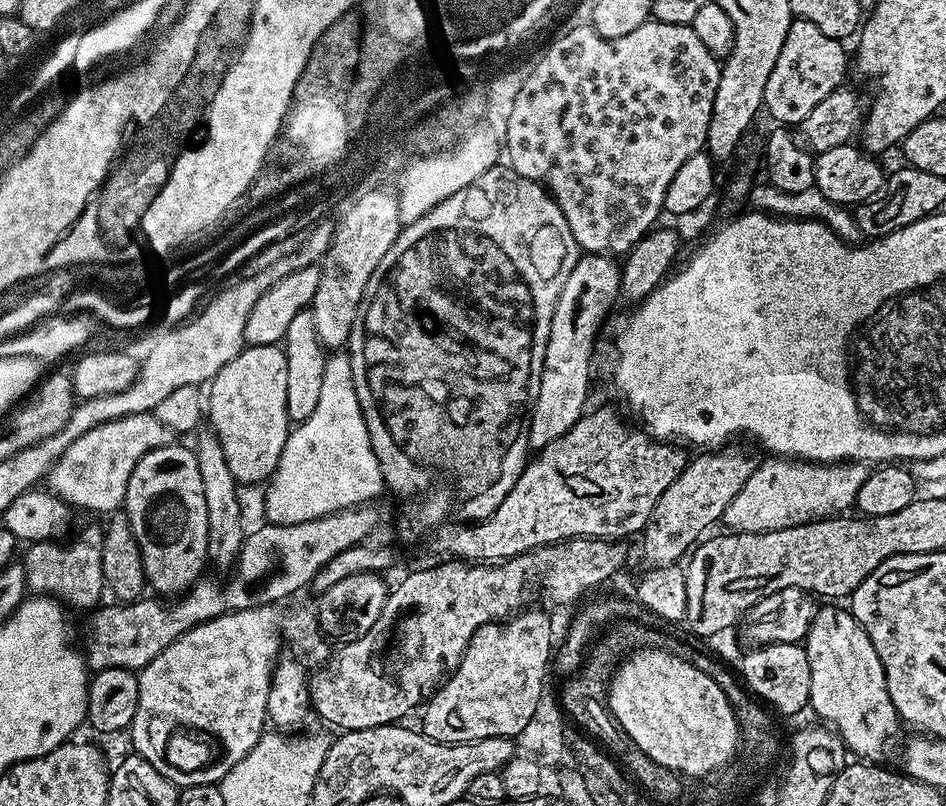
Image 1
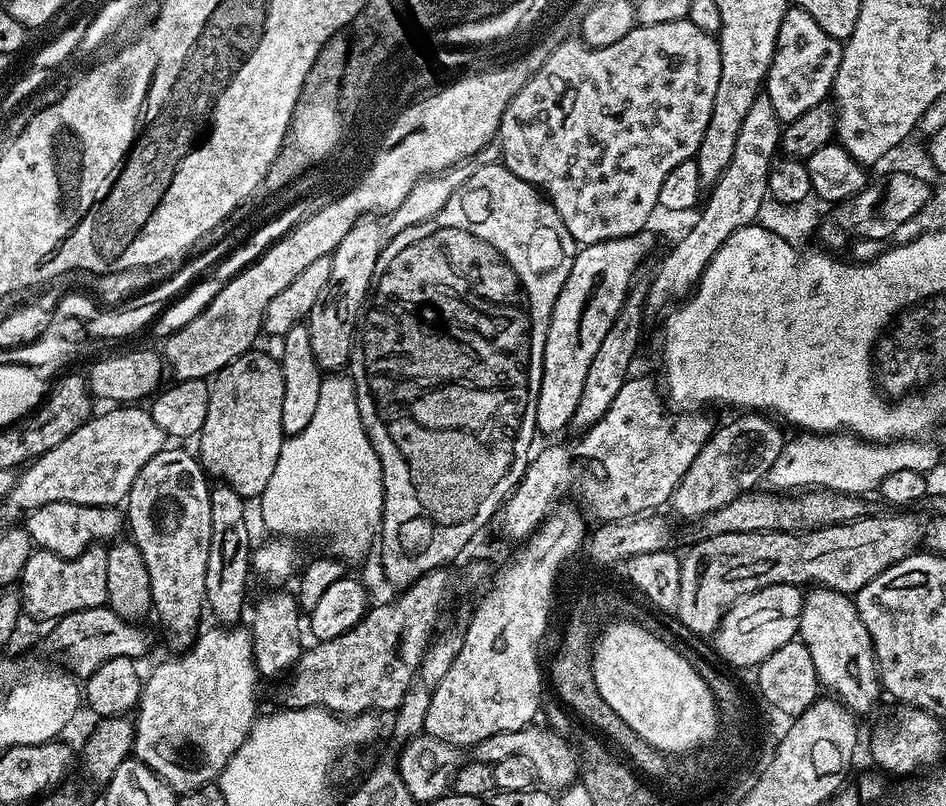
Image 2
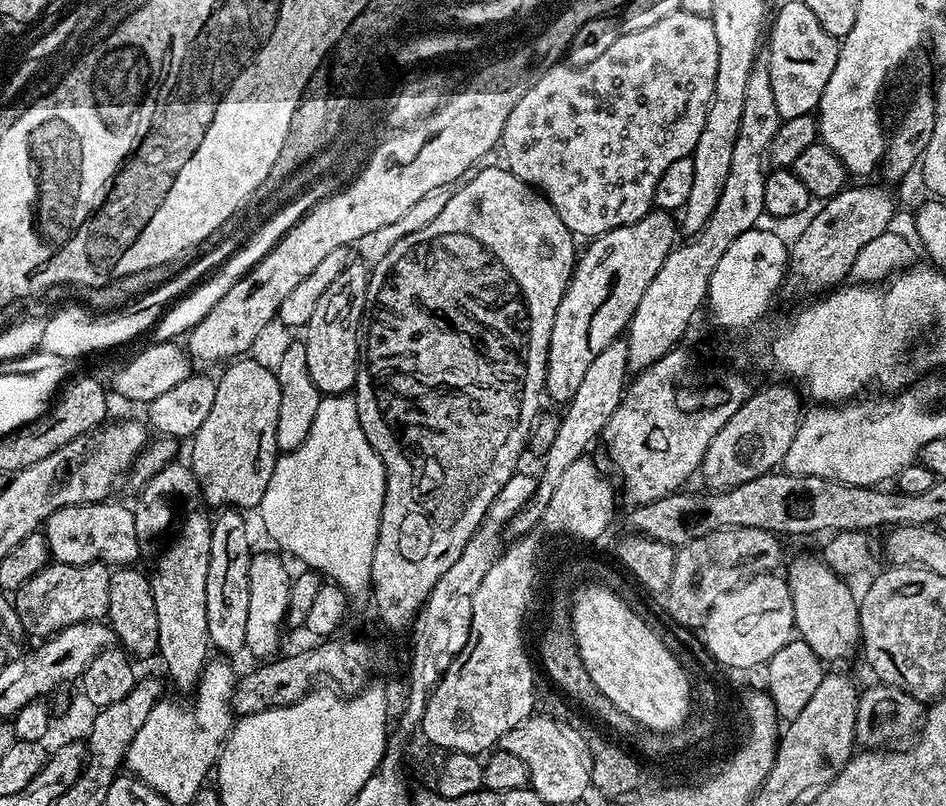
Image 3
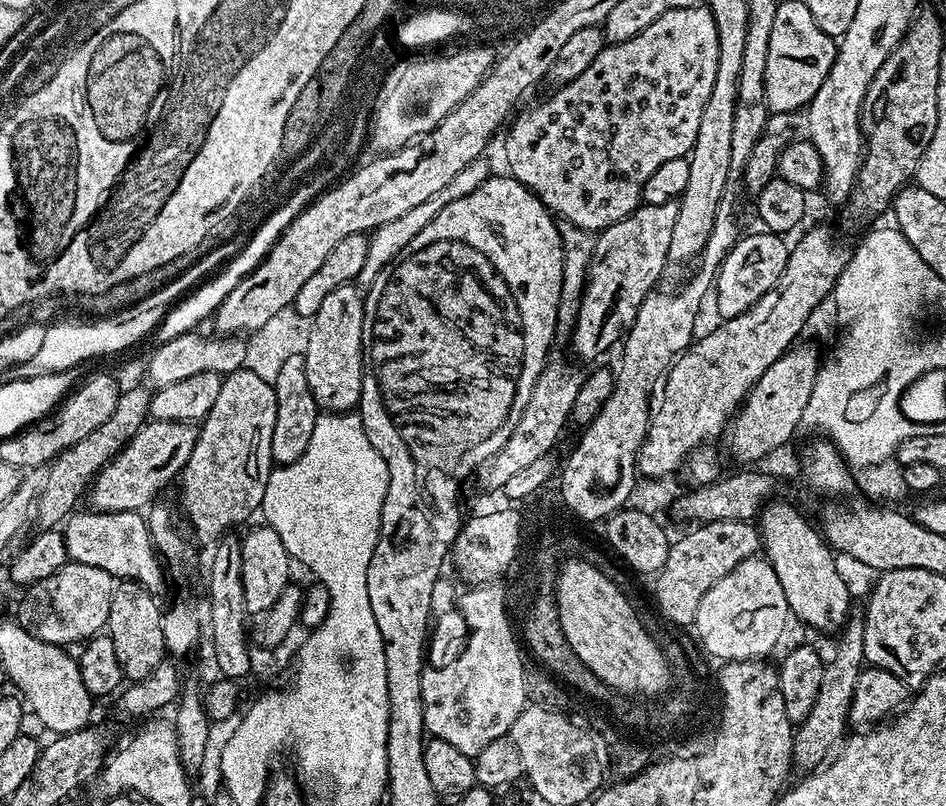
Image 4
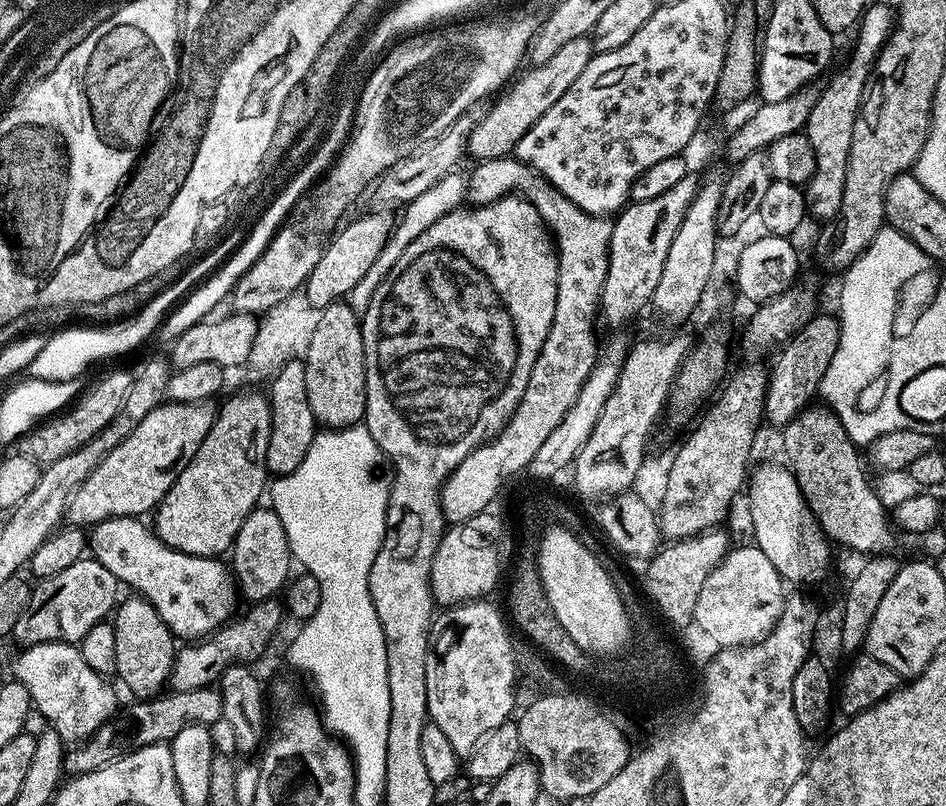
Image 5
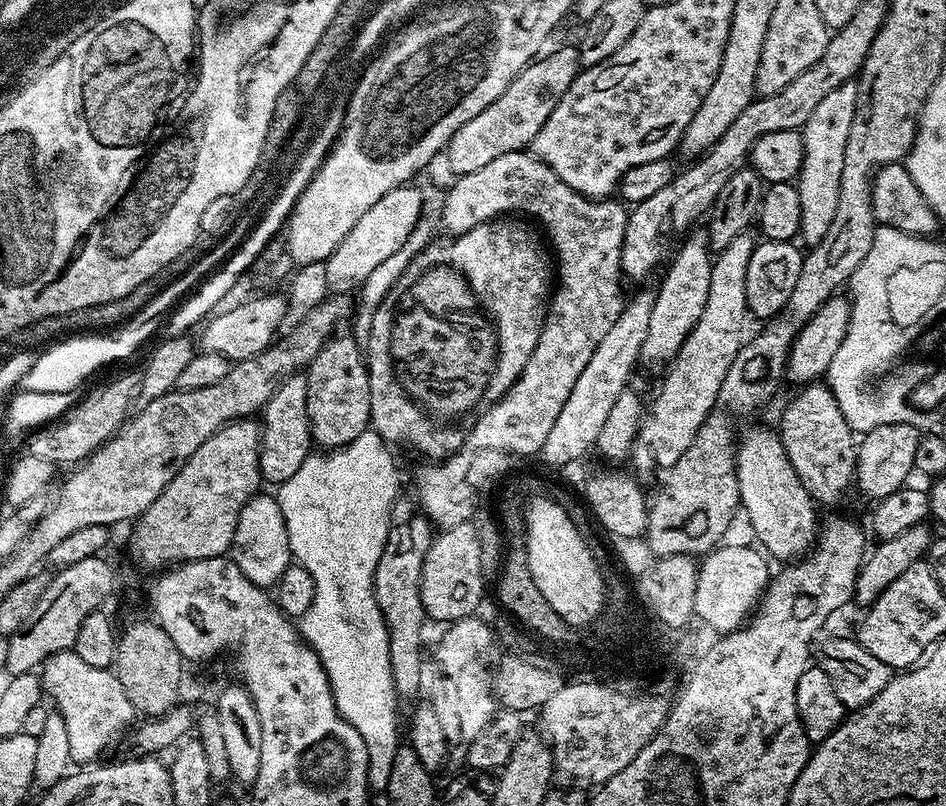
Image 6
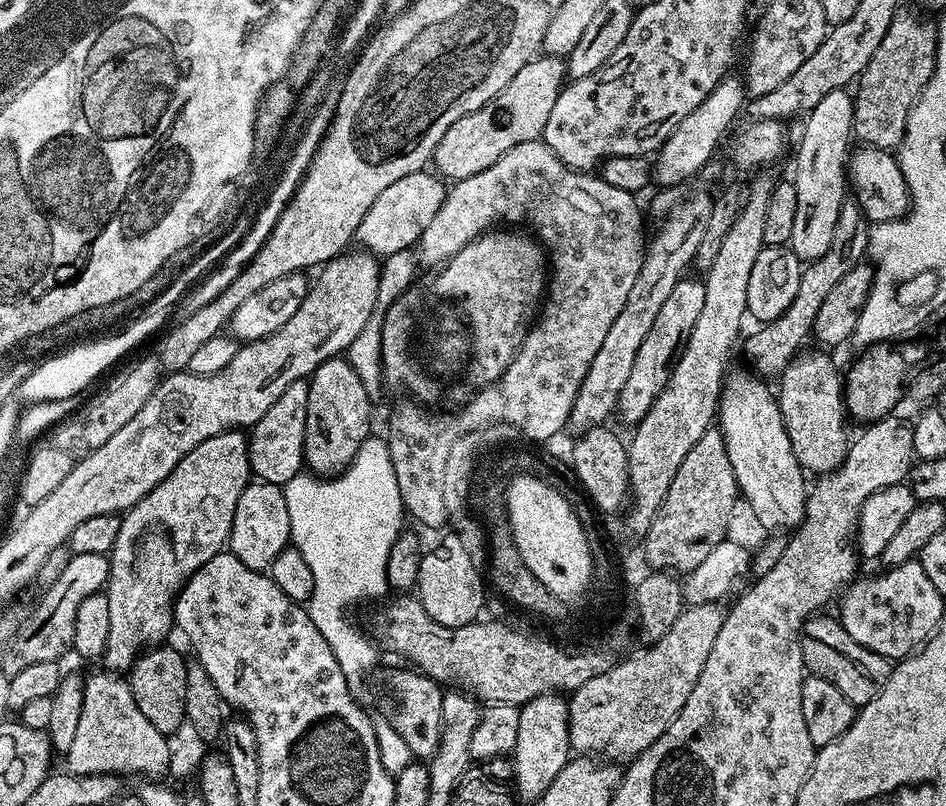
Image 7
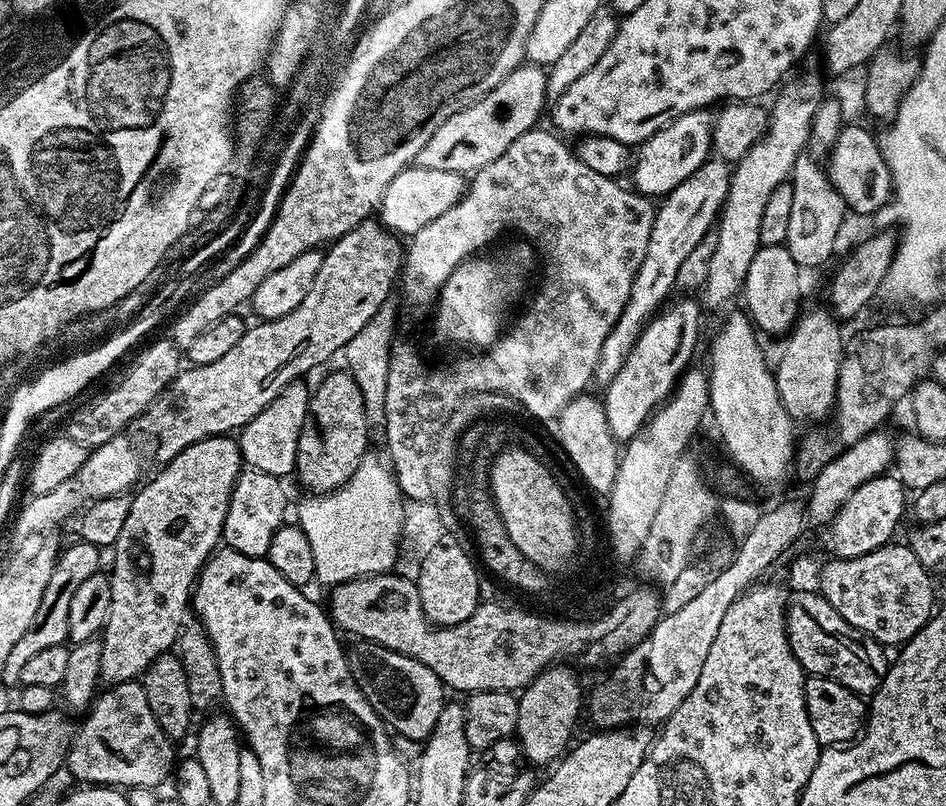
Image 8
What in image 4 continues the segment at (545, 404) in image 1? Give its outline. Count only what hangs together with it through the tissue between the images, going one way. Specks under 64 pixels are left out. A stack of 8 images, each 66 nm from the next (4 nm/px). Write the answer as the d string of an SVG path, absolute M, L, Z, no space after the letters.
M674 200L661 204L641 203L639 208L633 210L626 218L622 218L622 222L614 222L595 237L592 265L588 267L588 283L584 286L584 296L580 300L580 309L576 315L576 325L572 327L570 333L572 348L582 359L596 360L607 348L615 349L634 322L643 299L661 283L660 275L663 274L664 267L669 267L670 264L668 259L670 237L674 231L674 222L678 222L679 209L679 203Z

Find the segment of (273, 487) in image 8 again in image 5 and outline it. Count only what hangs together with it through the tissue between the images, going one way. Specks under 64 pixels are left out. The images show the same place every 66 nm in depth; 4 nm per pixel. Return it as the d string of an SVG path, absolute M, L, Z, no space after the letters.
M257 506L242 522L242 530L232 540L230 549L230 568L238 581L239 591L248 602L271 600L276 591L283 589L289 583L288 571L294 568L292 551L286 538L286 530L282 530L282 518L270 506Z

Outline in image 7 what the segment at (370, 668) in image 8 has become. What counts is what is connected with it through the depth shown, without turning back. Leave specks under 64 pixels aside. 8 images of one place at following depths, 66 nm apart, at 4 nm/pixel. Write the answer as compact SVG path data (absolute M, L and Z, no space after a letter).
M408 666L400 667L404 668L388 668L381 674L380 685L376 688L376 708L382 719L399 734L402 742L410 746L413 757L430 758L440 745L444 692L437 681L423 672Z

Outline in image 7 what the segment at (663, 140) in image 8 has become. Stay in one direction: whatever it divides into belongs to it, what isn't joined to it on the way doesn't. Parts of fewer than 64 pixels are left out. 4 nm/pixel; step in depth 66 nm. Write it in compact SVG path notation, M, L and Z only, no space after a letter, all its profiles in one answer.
M729 74L718 82L718 86L708 95L706 102L698 110L686 114L682 122L666 138L666 142L654 156L654 180L664 188L676 188L683 180L695 177L713 159L720 139L728 132L728 127L736 120L746 104L746 84L735 74Z

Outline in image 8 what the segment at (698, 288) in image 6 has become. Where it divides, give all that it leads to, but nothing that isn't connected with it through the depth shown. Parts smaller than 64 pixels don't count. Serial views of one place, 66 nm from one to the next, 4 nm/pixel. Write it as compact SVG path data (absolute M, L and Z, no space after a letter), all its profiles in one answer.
M673 299L648 321L622 370L618 370L618 374L603 389L606 422L610 422L610 430L617 441L627 442L640 433L653 412L675 392L680 377L693 363L692 355L695 354L696 343L700 340L702 308L697 301L697 305L692 301L695 299L680 299L684 300Z

